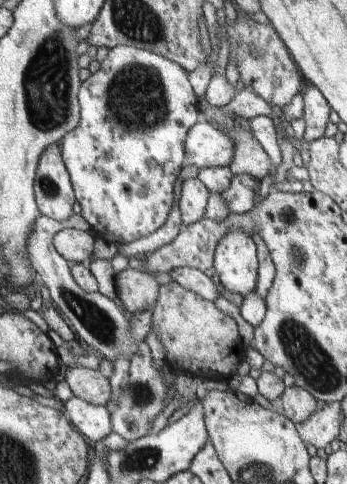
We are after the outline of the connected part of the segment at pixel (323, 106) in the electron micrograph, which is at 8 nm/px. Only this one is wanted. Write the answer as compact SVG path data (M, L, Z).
M307 85L304 89L302 100L302 118L305 122L302 138L305 139L307 145L310 141L323 136L330 107L321 92L313 85Z

